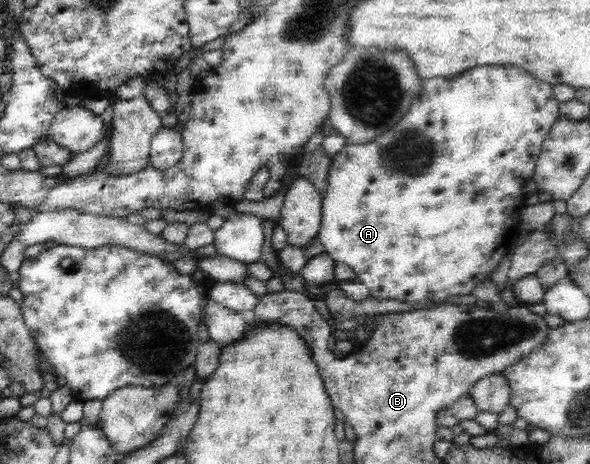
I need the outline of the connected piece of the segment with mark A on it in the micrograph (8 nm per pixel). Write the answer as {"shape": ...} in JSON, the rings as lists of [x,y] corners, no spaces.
{"shape":[[[482,65],[452,78],[428,78],[422,81],[420,87],[422,91],[413,100],[410,111],[404,117],[400,117],[392,125],[392,129],[386,129],[372,141],[348,142],[344,145],[344,149],[334,155],[328,181],[325,182],[323,218],[317,235],[324,246],[324,252],[334,261],[349,265],[356,273],[356,279],[368,287],[372,297],[380,301],[442,302],[454,295],[471,294],[478,283],[490,278],[500,260],[513,250],[513,243],[520,235],[519,215],[524,207],[520,185],[526,179],[533,178],[544,137],[552,127],[552,123],[561,115],[559,102],[553,93],[553,85],[513,66],[506,68],[498,65]]]}

